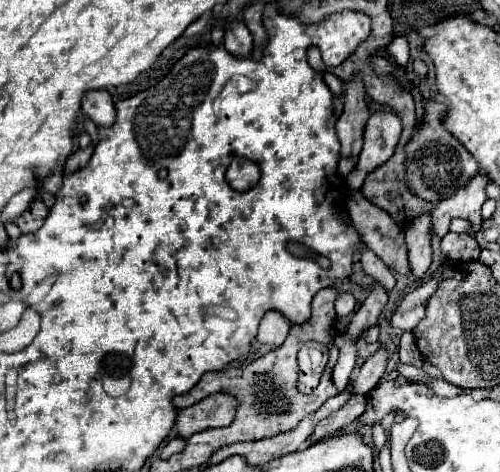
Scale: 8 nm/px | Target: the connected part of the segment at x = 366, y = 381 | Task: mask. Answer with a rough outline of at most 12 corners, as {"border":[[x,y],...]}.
{"border":[[379,348],[353,376],[351,396],[371,392],[385,374],[387,352]]}

